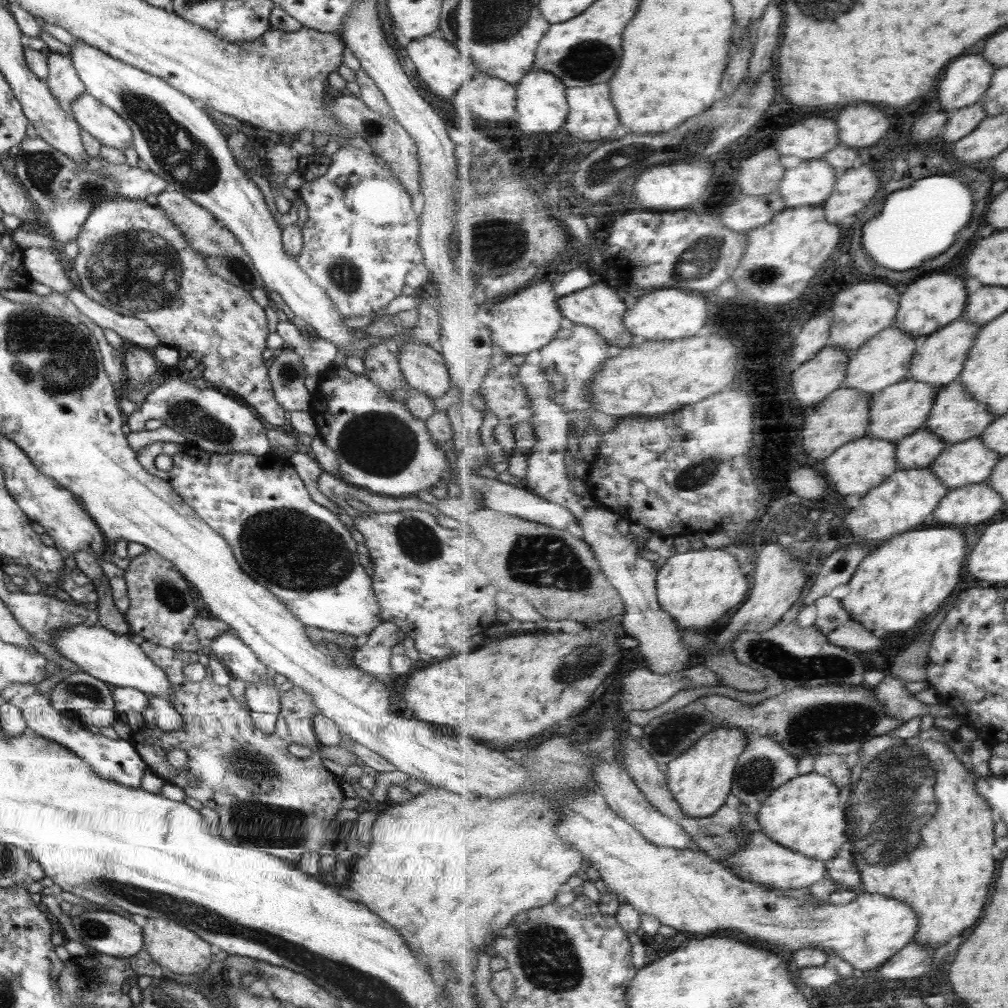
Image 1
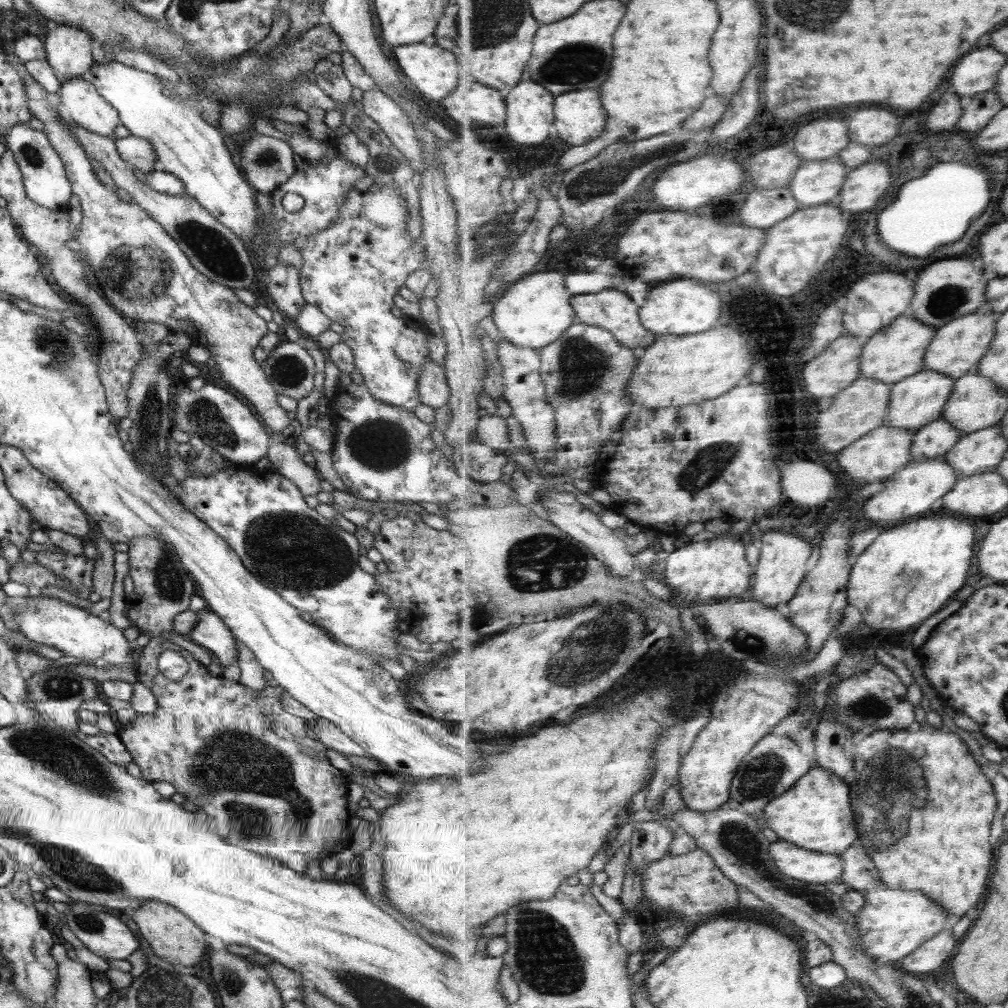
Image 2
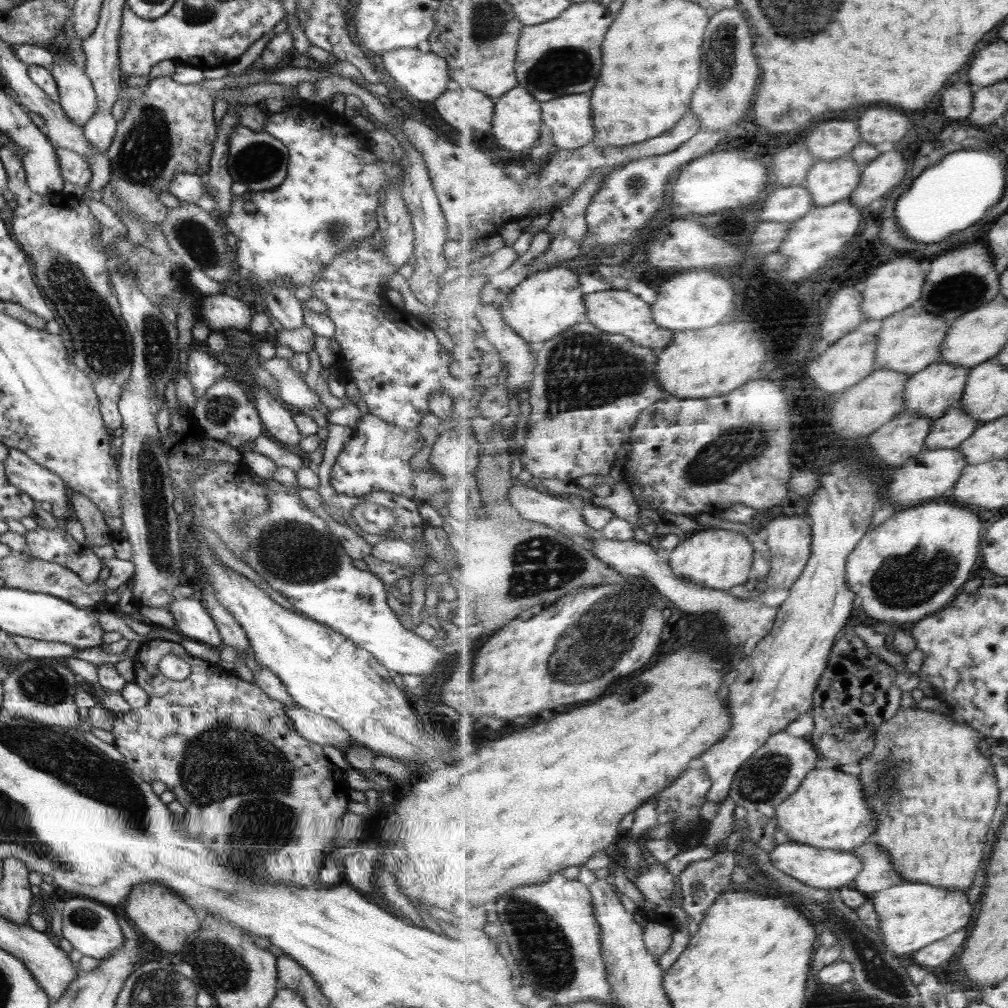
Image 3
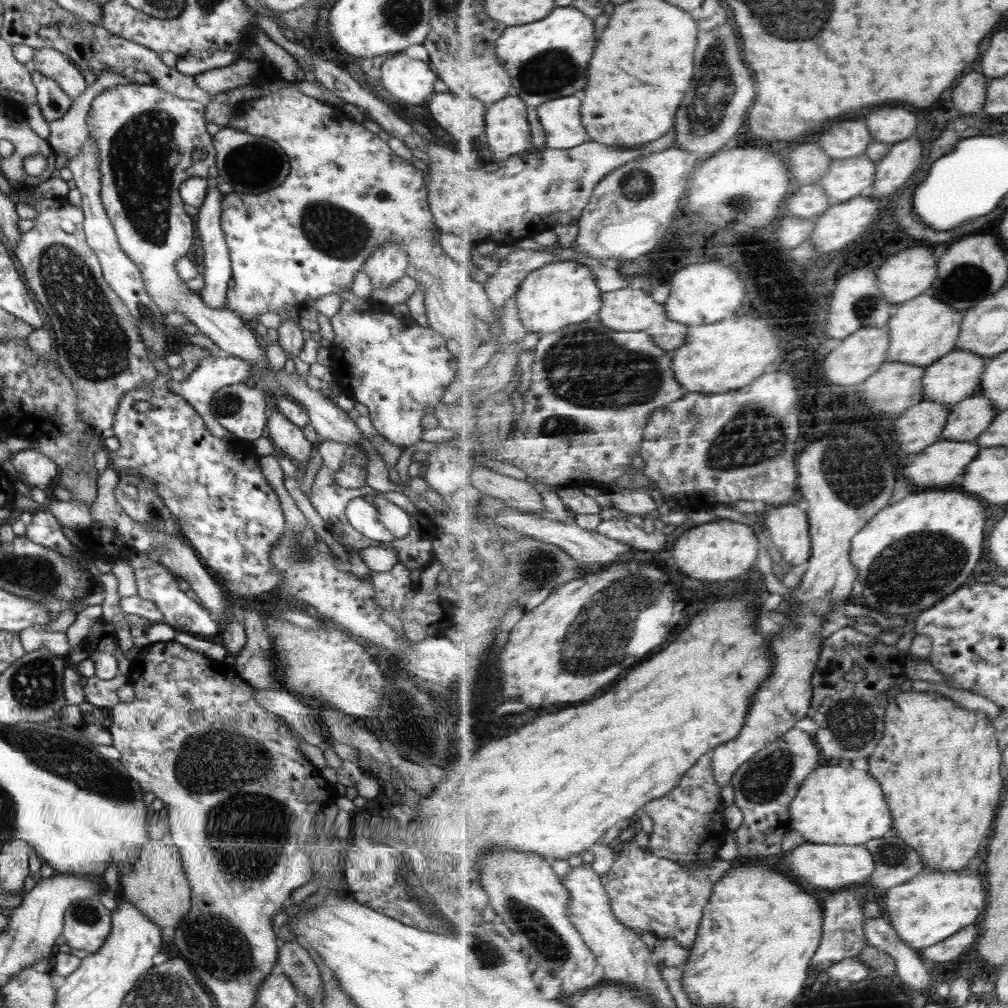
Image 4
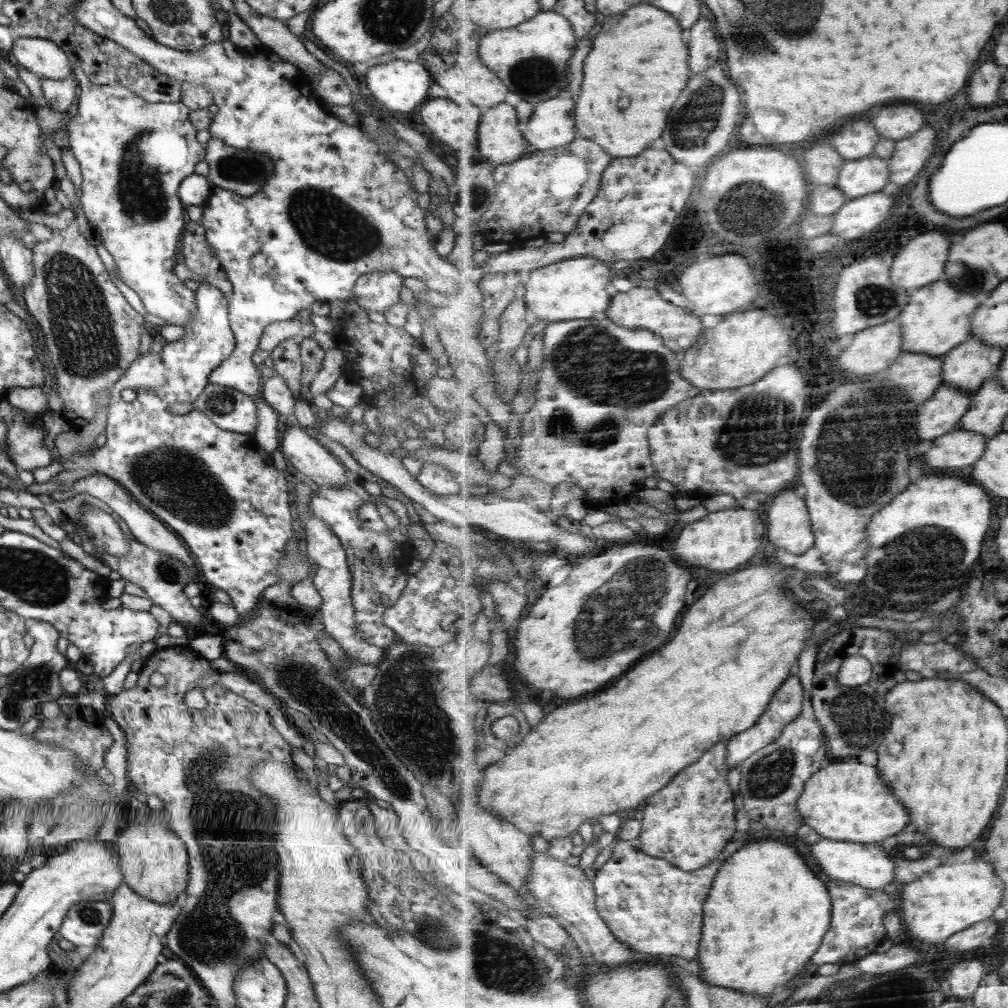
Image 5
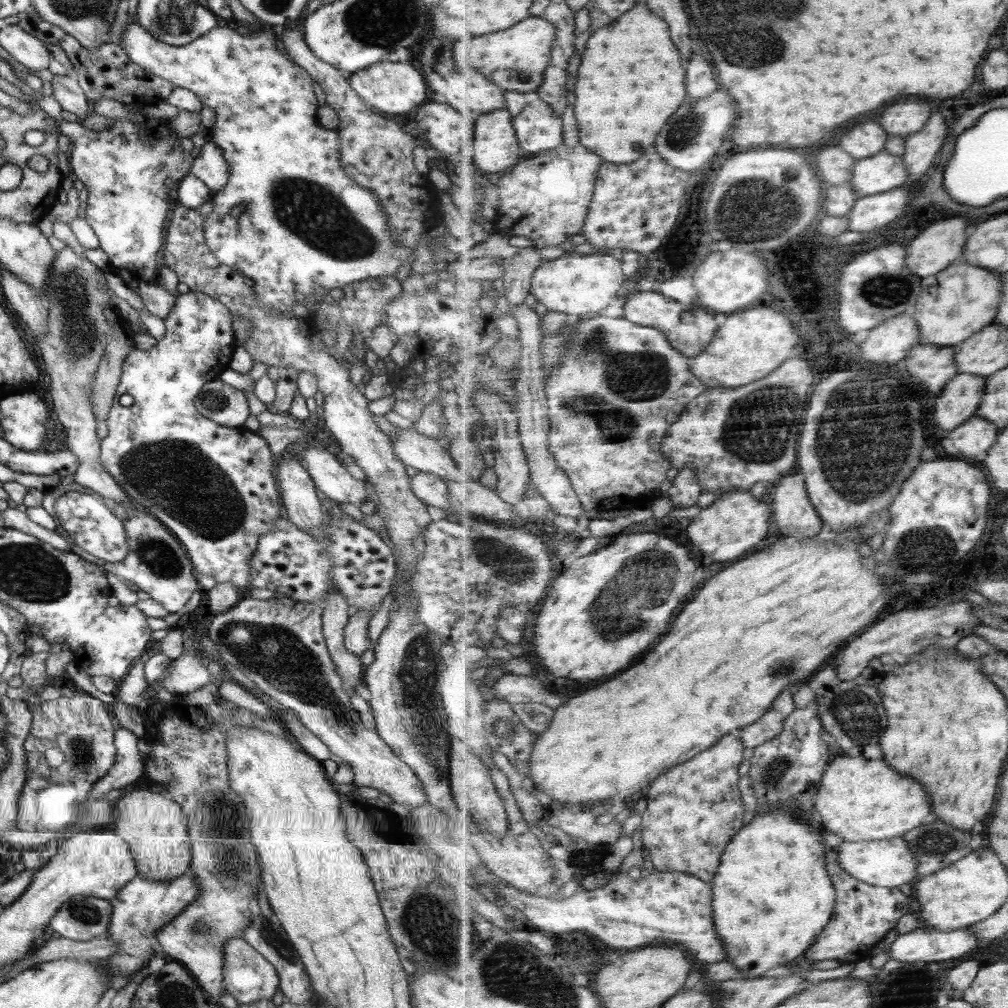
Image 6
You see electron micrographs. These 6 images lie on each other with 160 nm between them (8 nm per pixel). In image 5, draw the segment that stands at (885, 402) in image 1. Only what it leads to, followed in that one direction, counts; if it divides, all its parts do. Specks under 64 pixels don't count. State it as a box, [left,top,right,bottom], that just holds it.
[943,338,1004,394]

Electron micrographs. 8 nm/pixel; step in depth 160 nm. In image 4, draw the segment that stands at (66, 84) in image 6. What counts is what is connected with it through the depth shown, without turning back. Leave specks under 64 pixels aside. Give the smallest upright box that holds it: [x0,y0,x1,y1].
[31,70,73,122]

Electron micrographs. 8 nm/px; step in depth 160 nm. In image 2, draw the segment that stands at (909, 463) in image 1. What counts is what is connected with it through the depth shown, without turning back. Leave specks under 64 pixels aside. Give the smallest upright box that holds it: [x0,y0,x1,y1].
[912,419,963,461]

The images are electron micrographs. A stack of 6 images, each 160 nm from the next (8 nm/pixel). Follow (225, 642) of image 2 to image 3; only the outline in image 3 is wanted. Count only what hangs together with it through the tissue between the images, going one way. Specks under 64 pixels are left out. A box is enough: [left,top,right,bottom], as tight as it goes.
[168,595,224,649]

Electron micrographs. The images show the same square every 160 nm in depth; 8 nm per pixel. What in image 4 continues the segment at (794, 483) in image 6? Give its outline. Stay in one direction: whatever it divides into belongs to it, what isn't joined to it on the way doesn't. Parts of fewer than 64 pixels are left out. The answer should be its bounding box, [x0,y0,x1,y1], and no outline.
[766,504,813,568]

